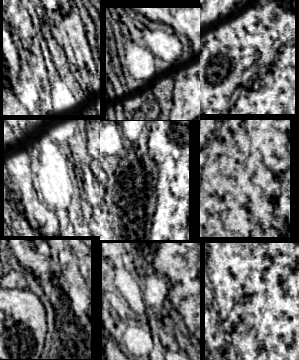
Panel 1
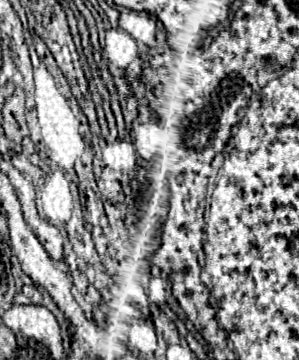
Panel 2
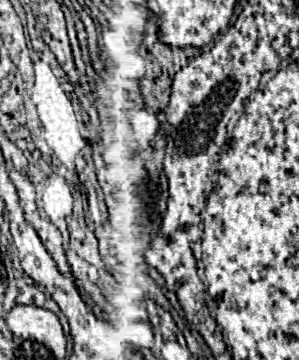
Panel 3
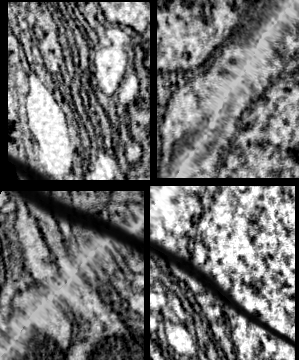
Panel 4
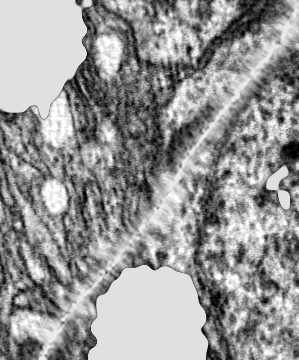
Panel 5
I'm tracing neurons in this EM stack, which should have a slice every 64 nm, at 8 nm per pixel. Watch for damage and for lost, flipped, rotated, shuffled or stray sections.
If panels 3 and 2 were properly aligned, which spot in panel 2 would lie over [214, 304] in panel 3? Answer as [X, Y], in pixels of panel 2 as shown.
[215, 304]

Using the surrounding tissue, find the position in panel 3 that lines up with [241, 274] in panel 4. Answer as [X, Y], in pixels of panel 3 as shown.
[248, 255]

